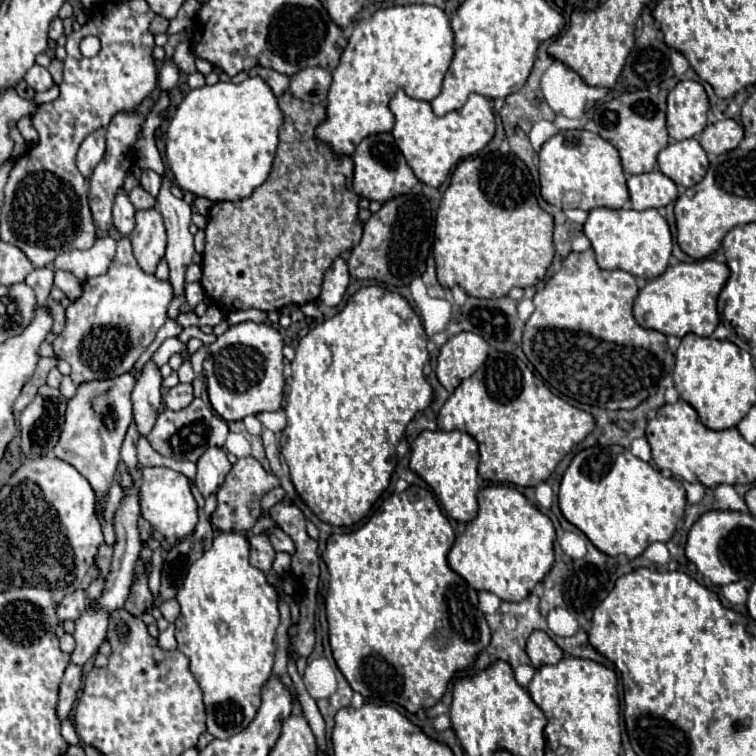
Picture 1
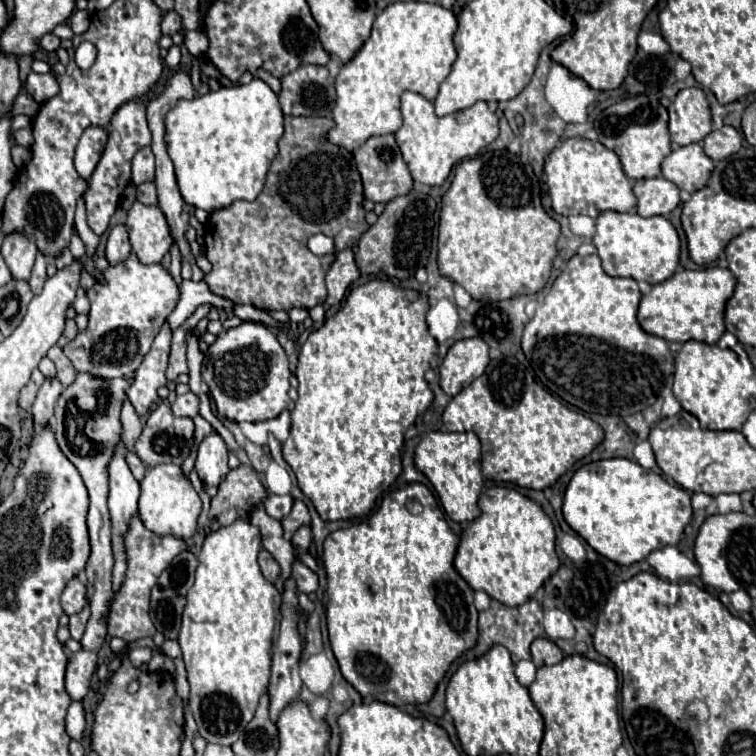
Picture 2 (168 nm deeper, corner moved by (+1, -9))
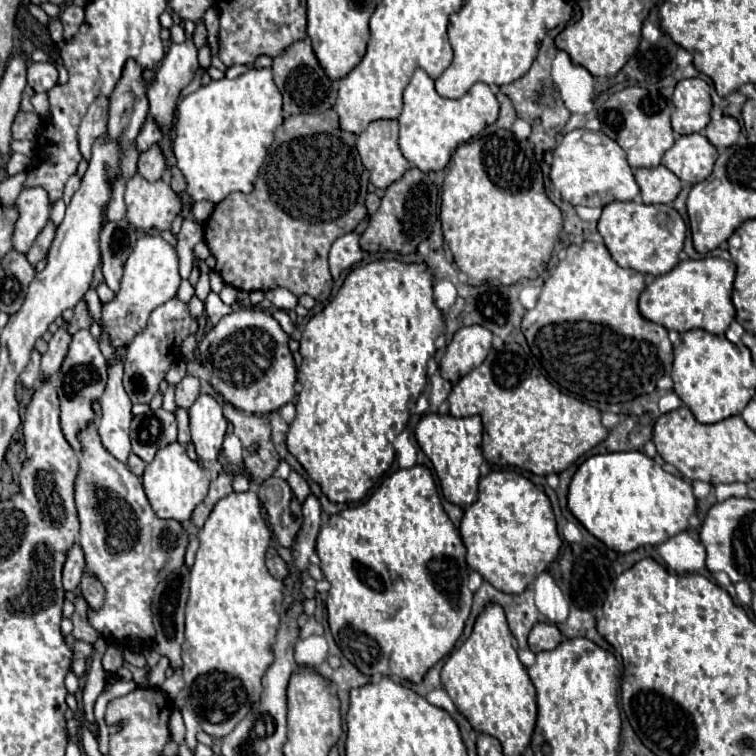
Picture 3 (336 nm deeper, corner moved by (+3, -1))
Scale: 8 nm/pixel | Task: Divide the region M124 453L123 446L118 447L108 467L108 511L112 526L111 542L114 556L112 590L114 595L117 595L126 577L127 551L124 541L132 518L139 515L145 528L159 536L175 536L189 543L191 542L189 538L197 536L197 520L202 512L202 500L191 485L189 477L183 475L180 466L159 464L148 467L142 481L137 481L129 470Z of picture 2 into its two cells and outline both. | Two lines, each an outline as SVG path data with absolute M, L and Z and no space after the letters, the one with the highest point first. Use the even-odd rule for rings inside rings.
M123 446L118 447L111 459L108 467L109 472L109 495L108 495L108 511L110 514L112 534L112 552L114 556L114 566L112 570L112 590L117 595L117 591L122 586L126 577L127 570L127 551L125 548L125 534L129 531L130 520L138 516L138 502L141 495L140 481L133 477L133 473L129 470L127 461L124 458L125 450Z
M159 464L148 467L140 481L141 495L138 502L138 515L147 530L159 536L175 536L187 543L196 538L198 518L202 512L202 500L189 477L183 475L182 468L175 464Z

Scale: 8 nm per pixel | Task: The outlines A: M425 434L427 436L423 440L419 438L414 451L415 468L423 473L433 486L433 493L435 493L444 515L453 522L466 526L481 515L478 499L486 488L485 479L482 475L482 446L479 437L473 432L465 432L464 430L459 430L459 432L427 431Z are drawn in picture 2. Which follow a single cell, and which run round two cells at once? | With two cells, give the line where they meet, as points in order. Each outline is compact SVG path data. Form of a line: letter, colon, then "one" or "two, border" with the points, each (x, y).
A: one

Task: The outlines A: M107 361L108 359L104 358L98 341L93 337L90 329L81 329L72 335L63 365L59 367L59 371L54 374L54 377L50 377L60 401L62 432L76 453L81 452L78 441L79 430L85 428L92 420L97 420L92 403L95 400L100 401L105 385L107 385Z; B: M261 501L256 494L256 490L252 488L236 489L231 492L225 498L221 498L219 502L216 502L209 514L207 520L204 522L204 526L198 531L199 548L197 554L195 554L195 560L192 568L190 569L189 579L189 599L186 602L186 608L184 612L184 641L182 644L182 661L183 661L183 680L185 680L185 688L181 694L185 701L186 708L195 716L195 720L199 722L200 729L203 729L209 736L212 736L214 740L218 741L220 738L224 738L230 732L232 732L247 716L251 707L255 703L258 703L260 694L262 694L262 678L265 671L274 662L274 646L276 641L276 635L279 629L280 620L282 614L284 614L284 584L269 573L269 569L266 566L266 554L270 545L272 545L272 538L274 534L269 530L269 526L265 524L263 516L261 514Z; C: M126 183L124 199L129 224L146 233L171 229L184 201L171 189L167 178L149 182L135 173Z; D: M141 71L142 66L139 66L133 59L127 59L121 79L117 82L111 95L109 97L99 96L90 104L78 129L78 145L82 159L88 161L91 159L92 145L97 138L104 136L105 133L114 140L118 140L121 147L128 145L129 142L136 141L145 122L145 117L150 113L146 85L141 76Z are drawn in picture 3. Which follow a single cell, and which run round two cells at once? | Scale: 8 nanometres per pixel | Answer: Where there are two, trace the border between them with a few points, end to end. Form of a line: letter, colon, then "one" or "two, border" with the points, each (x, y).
A: one
B: one
C: one
D: two, border (108, 97), (107, 115), (106, 133)

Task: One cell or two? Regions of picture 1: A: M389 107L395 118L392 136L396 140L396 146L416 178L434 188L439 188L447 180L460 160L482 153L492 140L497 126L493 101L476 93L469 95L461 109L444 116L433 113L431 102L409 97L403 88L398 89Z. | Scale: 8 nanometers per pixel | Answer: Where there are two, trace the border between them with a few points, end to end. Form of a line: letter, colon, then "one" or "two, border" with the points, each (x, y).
A: one

